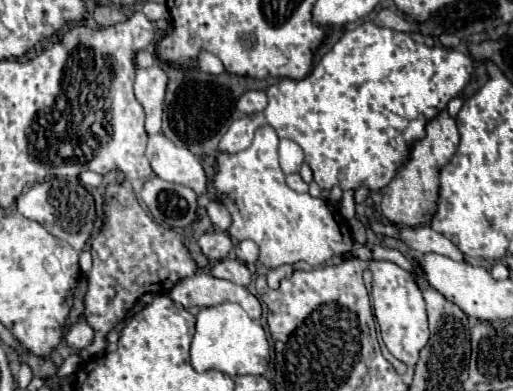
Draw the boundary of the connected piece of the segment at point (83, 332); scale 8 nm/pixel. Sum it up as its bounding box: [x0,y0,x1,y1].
[64,321,94,351]

